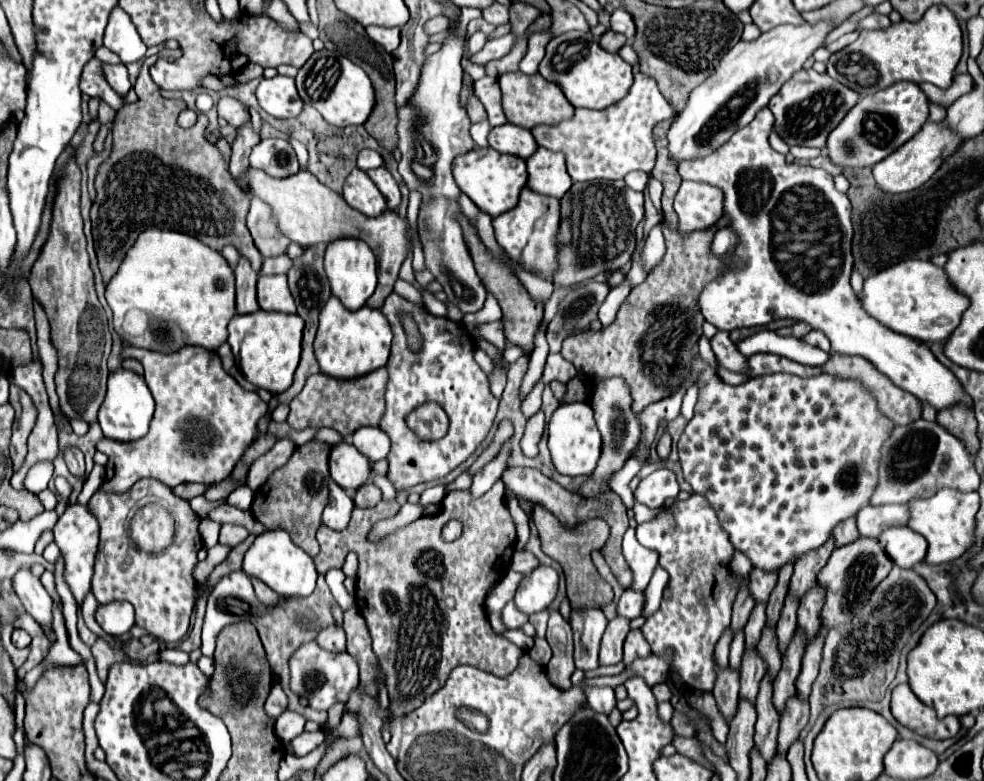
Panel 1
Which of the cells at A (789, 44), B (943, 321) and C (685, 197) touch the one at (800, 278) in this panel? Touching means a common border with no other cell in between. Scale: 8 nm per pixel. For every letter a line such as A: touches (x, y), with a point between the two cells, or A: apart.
A: touches (726, 141)
B: touches (888, 327)
C: touches (711, 185)

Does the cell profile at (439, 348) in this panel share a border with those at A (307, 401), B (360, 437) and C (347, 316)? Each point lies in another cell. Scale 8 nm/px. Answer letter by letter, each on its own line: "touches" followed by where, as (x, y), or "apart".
A: touches (384, 396)
B: touches (388, 438)
C: touches (392, 334)

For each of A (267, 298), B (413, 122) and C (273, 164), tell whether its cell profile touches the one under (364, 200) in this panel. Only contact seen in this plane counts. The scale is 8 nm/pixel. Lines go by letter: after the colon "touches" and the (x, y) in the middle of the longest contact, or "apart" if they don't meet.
A: apart
B: apart
C: apart

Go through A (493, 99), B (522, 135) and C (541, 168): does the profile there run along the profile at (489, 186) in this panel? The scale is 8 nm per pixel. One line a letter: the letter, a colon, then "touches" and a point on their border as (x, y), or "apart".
A: apart
B: touches (507, 153)
C: touches (527, 173)

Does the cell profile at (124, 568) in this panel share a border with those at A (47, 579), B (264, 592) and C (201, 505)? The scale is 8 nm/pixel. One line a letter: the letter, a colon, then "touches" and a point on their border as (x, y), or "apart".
A: apart
B: apart
C: touches (193, 509)

